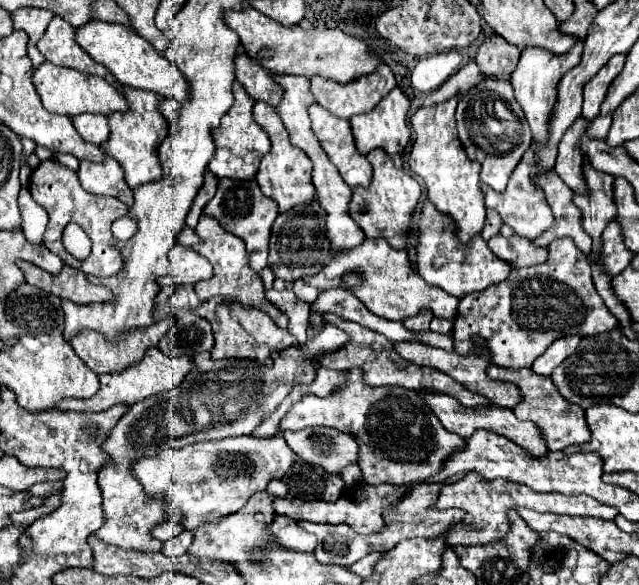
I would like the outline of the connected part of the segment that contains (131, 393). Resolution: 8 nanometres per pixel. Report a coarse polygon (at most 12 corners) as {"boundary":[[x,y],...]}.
{"boundary":[[151,348],[129,372],[103,374],[89,400],[65,398],[59,410],[103,412],[177,388],[193,356]]}

